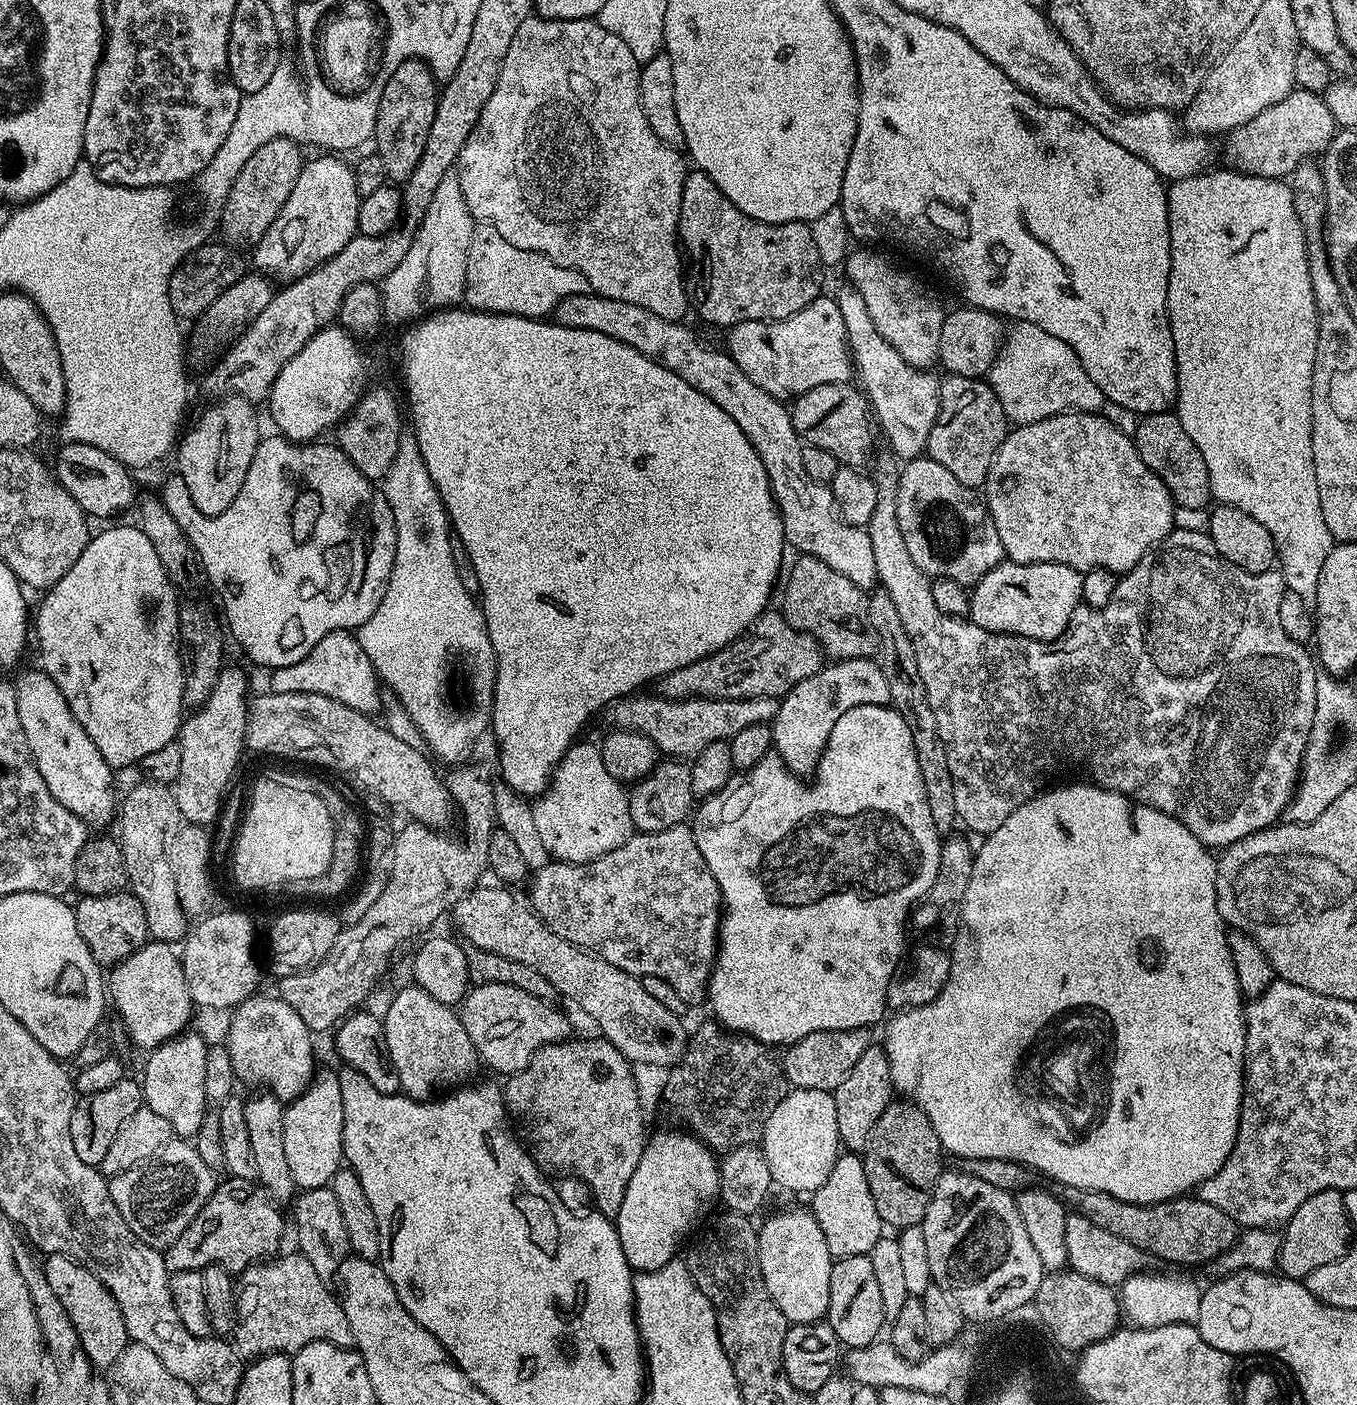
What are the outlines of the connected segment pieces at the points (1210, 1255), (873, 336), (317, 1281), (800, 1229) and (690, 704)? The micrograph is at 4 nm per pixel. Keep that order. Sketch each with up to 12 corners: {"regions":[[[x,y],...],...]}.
{"regions":[[[1061,1187],[1094,1226],[1168,1264],[1219,1261],[1234,1217],[1192,1194],[1157,1204]],[[834,292],[862,391],[887,447],[925,455],[941,377],[874,330],[862,294]],[[299,1254],[238,1280],[245,1357],[353,1347],[337,1293]],[[807,1207],[759,1225],[766,1290],[789,1325],[824,1320],[834,1257]],[[633,694],[613,725],[691,761],[779,712],[775,696],[667,700]]]}

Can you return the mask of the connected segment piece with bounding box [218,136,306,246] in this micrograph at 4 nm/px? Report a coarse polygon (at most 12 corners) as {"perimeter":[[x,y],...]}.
{"perimeter":[[283,136],[234,178],[219,231],[254,246],[306,163]]}

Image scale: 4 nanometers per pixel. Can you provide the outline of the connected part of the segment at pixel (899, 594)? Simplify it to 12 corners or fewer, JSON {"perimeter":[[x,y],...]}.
{"perimeter":[[874,460],[876,577],[961,825],[1059,772],[1209,849],[1302,780],[1279,571],[1176,528],[1056,640],[938,610]]}

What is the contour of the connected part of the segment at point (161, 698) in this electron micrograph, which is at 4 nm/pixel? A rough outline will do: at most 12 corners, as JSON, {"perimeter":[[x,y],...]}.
{"perimeter":[[150,538],[89,539],[34,612],[39,667],[112,769],[186,716]]}

